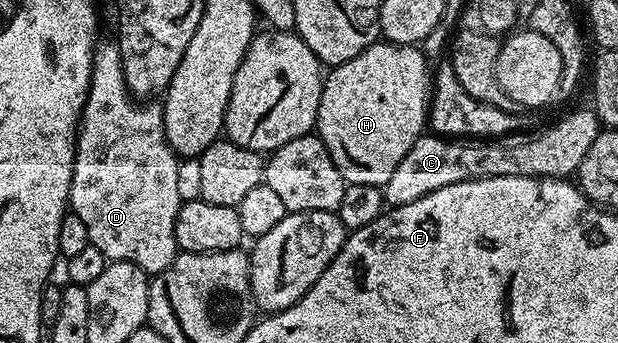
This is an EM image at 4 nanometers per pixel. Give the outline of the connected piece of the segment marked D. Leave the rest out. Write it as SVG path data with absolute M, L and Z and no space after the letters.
M100 43L95 49L95 57L91 63L91 85L87 91L87 101L83 107L83 115L79 118L79 129L75 141L75 161L73 162L73 178L71 179L71 199L69 201L70 211L81 218L86 232L89 233L89 244L97 246L101 254L105 254L108 262L113 260L128 260L133 262L142 272L154 274L164 272L175 260L177 255L177 245L175 243L175 223L179 213L180 199L177 194L177 166L180 157L175 155L175 151L167 144L165 130L163 129L163 105L159 102L140 102L136 97L127 91L125 74L121 66L121 54L118 43Z

